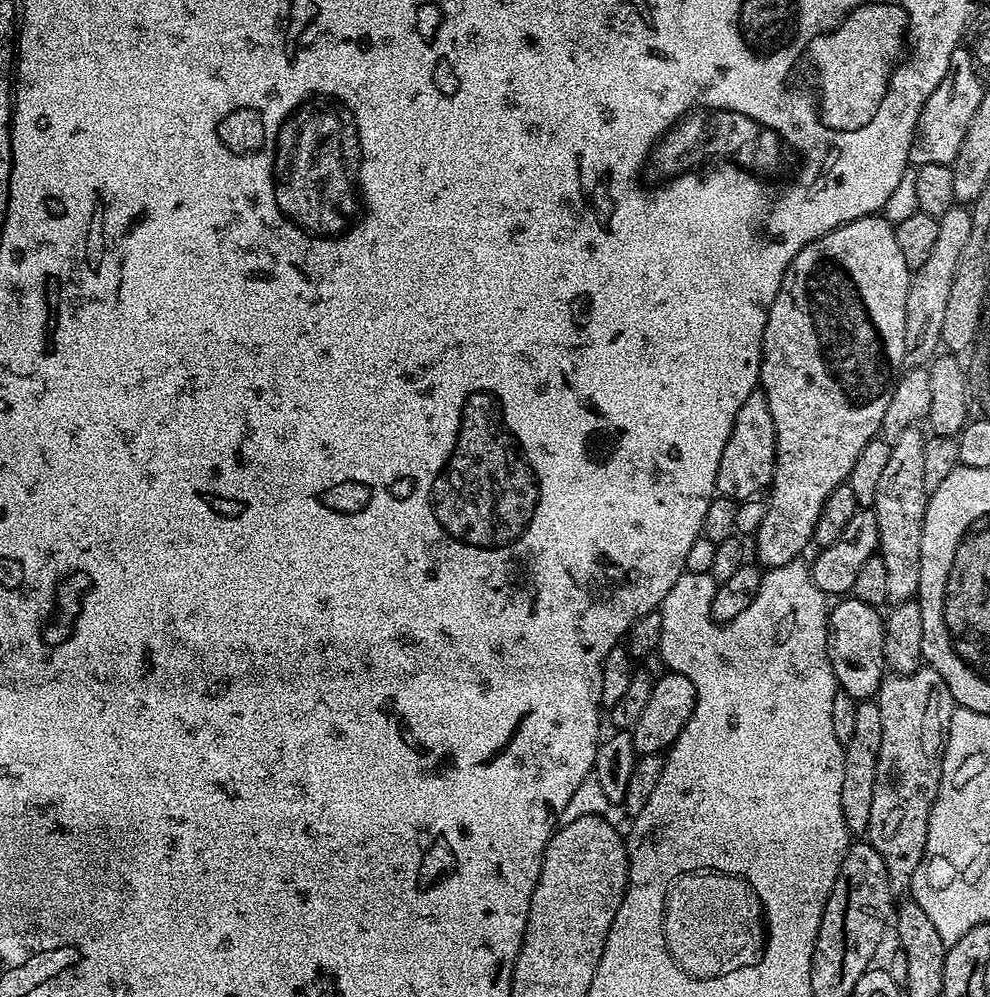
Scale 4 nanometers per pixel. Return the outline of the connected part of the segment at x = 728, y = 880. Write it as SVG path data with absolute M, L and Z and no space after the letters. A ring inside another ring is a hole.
M711 870L686 872L669 884L664 899L664 941L672 961L681 972L696 980L718 978L722 974L730 974L728 968L738 970L736 964L744 966L744 960L752 956L752 948L756 948L756 908L760 901L752 904L756 896L750 886L744 888L744 885L745 880L739 876L727 876L725 872Z

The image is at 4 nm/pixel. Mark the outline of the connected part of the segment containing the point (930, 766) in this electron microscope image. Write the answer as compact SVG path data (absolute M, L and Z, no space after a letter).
M921 666L901 676L885 675L878 703L882 710L882 746L878 750L878 770L874 774L874 803L870 805L867 843L882 854L893 893L911 889L914 870L924 857L926 834L938 786L942 778L944 741L954 701L946 682L934 669Z

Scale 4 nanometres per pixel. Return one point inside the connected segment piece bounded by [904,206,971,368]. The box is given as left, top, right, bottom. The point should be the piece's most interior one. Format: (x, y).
(929, 286)

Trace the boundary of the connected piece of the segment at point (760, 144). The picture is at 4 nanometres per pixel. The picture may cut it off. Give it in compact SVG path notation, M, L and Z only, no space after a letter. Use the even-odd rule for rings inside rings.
M693 110L670 122L670 131L660 137L659 144L652 149L650 164L664 178L671 178L717 158L727 158L756 174L768 174L764 172L772 172L794 160L788 143L778 134L778 130L774 130L774 126L754 122L754 118L748 114L723 110Z

